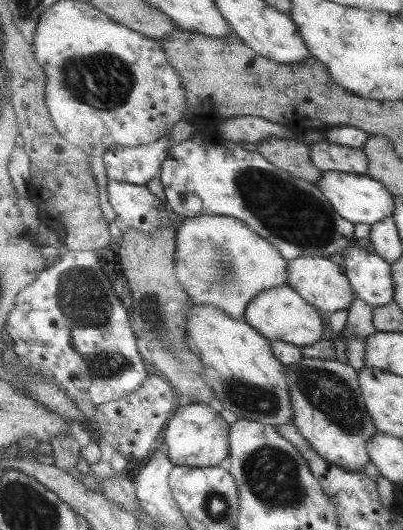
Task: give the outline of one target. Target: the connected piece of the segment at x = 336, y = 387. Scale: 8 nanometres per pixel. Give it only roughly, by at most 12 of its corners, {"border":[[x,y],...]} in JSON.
{"border":[[343,361],[287,366],[294,424],[332,464],[371,462],[378,432]]}

